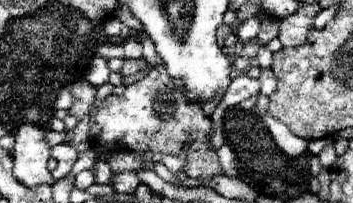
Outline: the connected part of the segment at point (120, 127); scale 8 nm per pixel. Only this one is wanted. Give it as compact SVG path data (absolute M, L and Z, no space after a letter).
M156 65L144 79L128 85L122 95L106 97L96 115L92 115L90 141L108 149L118 145L134 151L156 151L172 155L182 153L184 143L192 141L184 173L188 173L188 177L206 179L220 173L218 157L206 143L208 131L210 119L202 115L200 103L188 103L188 99L184 99L184 83L180 83L180 79L172 79L164 71L164 65Z

